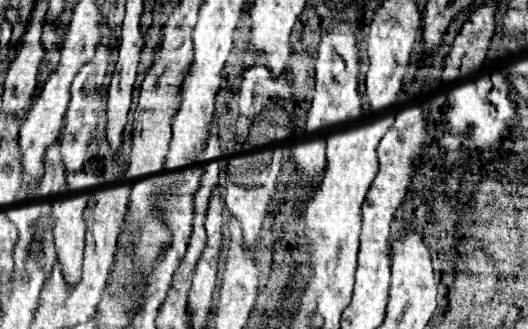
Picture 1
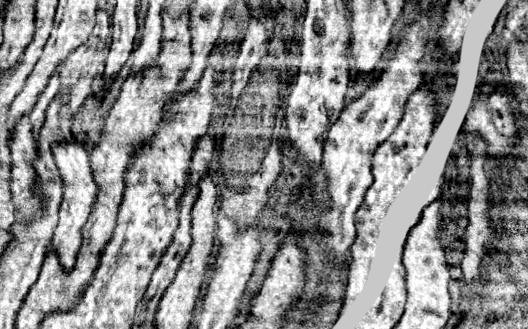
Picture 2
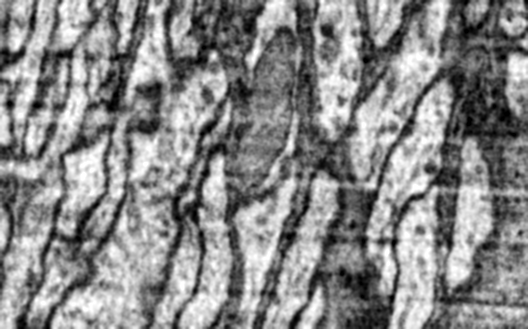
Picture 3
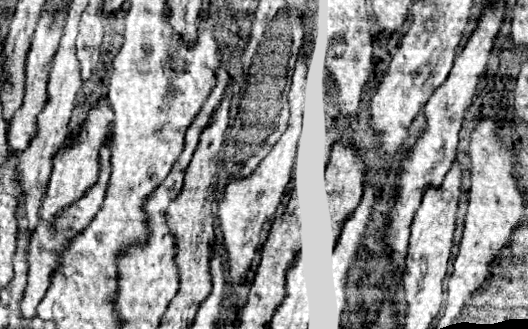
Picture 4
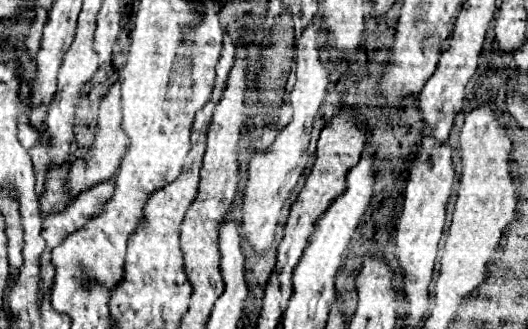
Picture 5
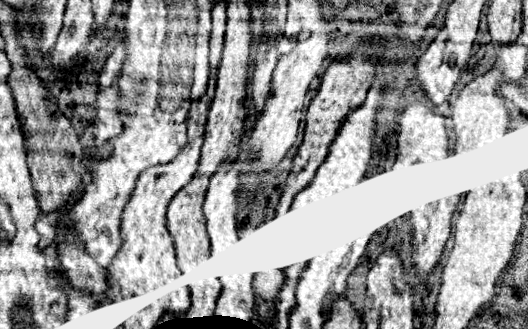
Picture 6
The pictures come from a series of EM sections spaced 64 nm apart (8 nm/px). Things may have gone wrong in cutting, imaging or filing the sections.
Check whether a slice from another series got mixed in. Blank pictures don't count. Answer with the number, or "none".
none

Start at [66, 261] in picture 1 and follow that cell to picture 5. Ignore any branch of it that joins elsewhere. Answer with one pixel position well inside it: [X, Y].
[111, 141]

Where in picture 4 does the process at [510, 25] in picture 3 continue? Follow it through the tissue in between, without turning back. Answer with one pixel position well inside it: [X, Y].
[527, 21]

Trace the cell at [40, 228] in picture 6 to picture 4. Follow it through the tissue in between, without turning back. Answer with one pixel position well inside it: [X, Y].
[45, 250]

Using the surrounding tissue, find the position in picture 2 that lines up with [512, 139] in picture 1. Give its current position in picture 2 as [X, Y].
[523, 156]

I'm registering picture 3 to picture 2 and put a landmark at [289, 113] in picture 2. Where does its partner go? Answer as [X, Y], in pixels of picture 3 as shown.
[301, 120]

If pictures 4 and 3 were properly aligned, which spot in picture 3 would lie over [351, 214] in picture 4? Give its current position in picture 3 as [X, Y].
[338, 213]

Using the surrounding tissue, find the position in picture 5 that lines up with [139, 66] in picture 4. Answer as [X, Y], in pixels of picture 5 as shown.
[150, 67]

